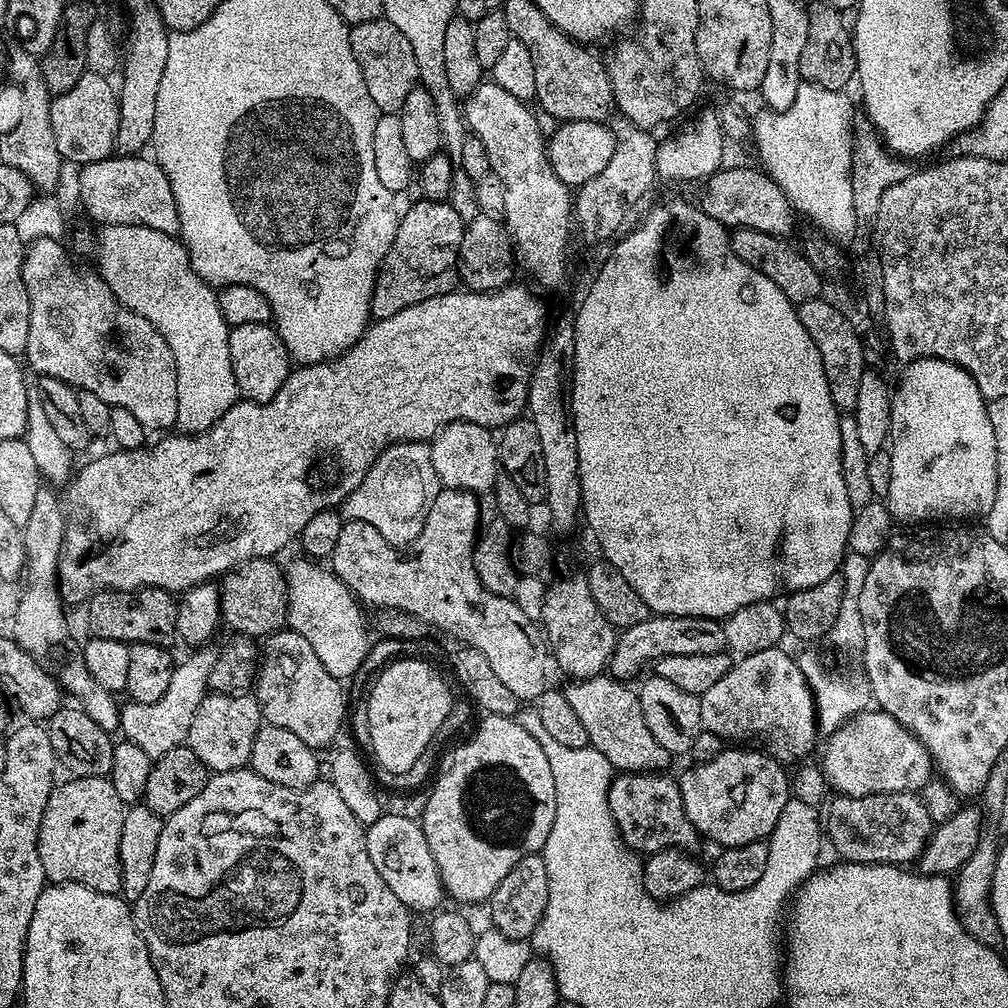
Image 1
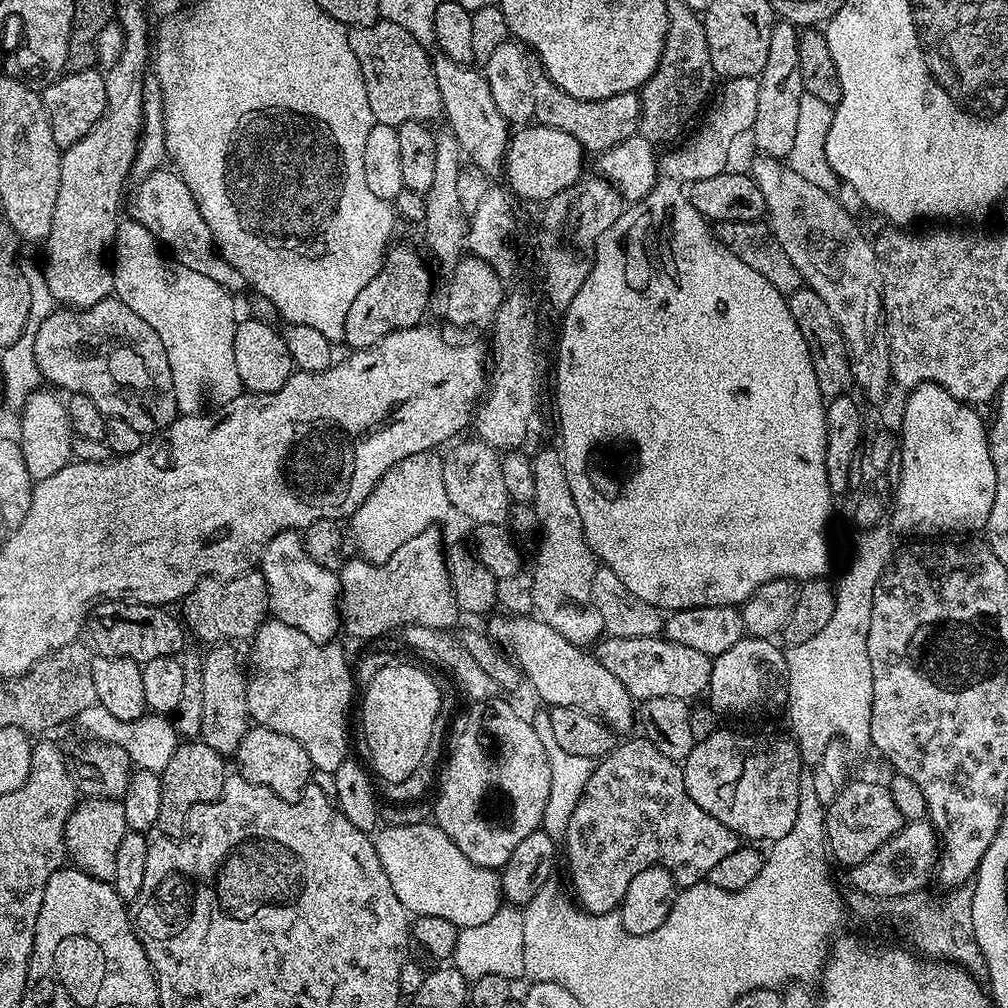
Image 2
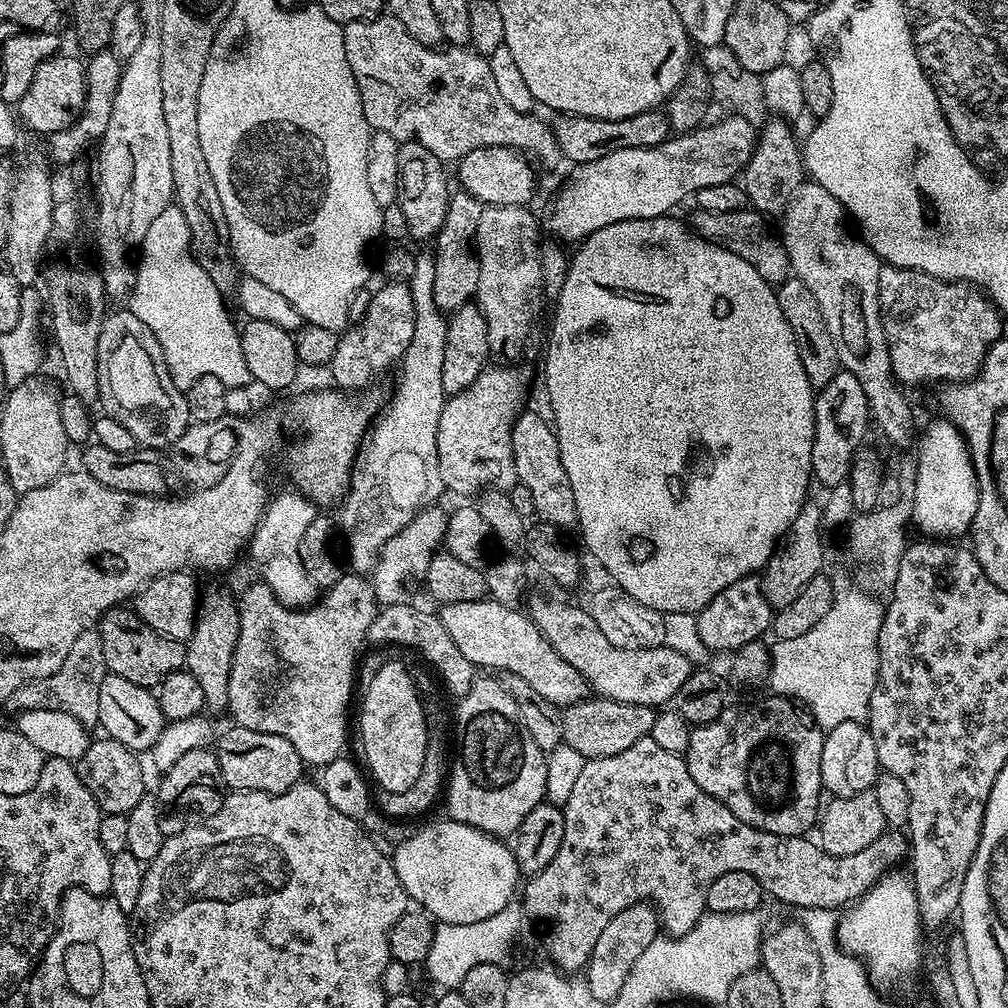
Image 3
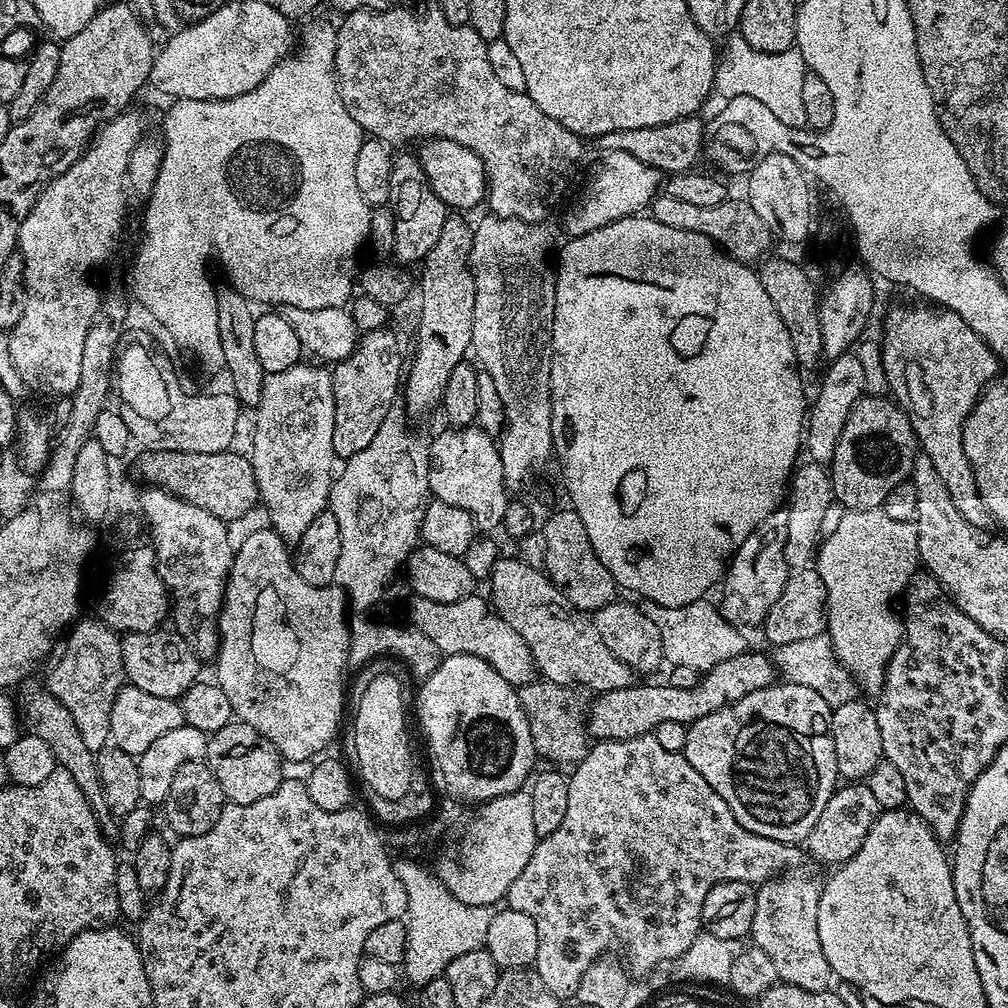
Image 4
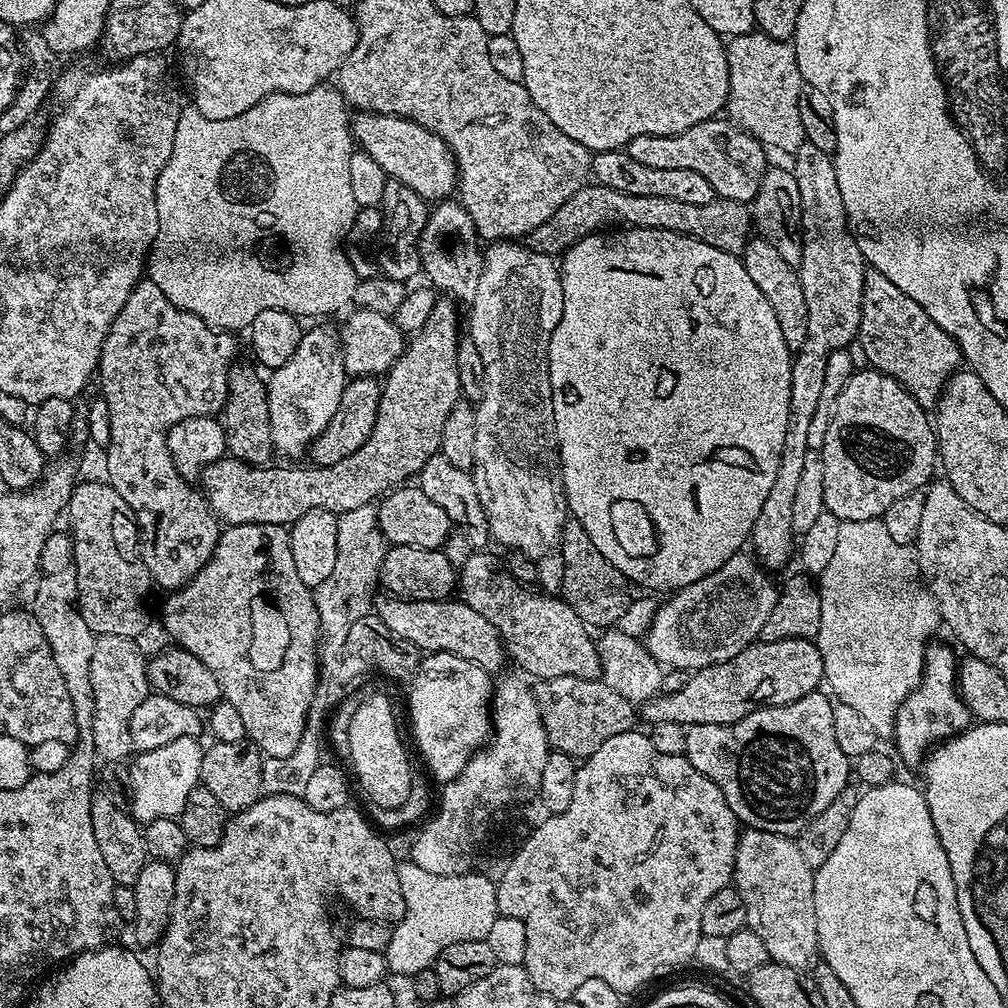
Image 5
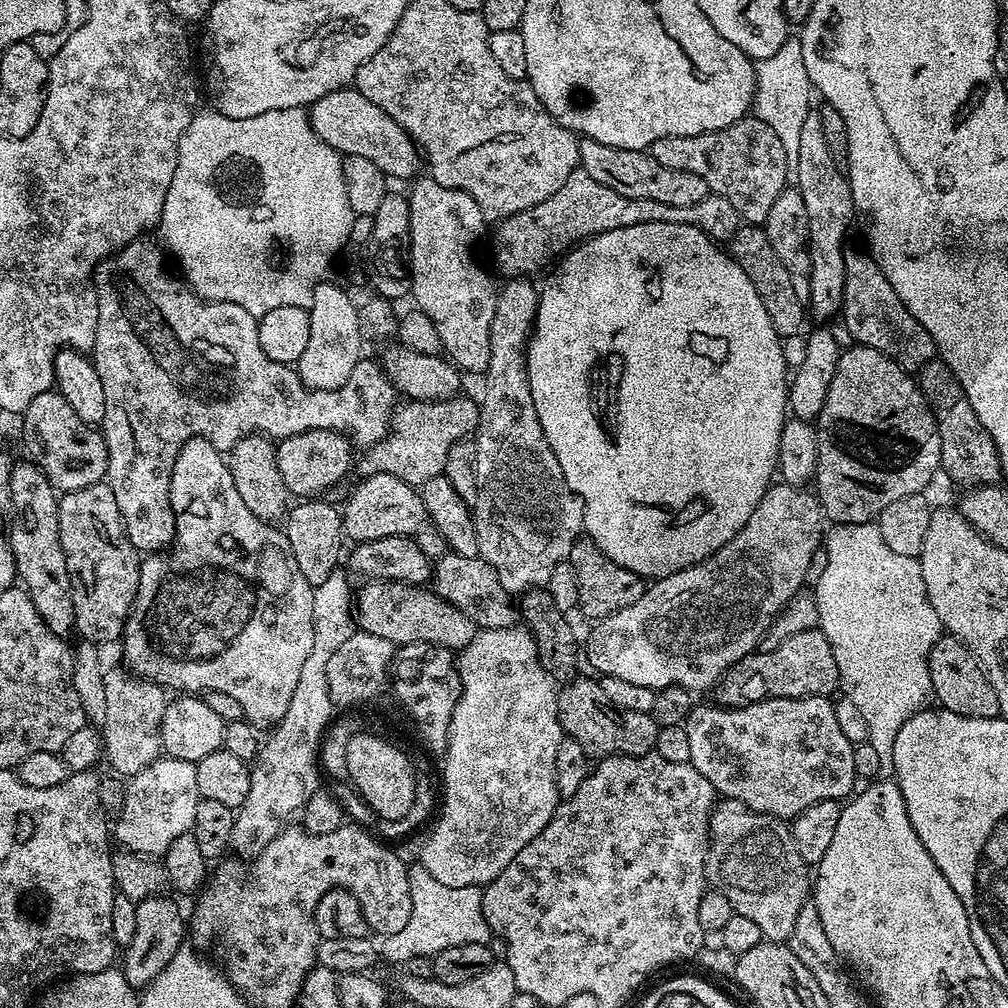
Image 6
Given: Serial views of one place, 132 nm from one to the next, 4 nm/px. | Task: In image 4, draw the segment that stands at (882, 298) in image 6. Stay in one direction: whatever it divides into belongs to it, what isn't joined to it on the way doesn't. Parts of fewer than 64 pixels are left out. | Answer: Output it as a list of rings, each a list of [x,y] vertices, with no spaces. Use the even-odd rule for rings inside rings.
[[[932,306],[924,307],[928,308],[892,308],[885,314],[884,337],[880,340],[880,368],[884,371],[889,390],[893,392],[891,395],[895,403],[903,408],[916,431],[919,451],[934,462],[938,475],[950,490],[950,498],[954,498],[954,506],[958,506],[958,514],[962,514],[970,526],[987,529],[993,523],[993,518],[982,502],[978,482],[974,482],[974,470],[966,458],[962,434],[970,410],[974,410],[985,387],[997,379],[996,371],[1002,364],[990,345],[974,330],[970,330],[970,326],[966,326],[958,314]]]

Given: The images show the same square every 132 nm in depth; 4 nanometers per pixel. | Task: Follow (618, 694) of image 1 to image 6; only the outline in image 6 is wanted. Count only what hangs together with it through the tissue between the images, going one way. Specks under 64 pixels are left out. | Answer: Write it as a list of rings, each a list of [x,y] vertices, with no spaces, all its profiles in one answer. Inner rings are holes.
[[[373,580],[365,585],[354,596],[354,620],[361,632],[378,634],[378,638],[386,638],[394,646],[438,644],[453,650],[466,647],[477,634],[478,626],[469,616],[427,587],[397,580]]]

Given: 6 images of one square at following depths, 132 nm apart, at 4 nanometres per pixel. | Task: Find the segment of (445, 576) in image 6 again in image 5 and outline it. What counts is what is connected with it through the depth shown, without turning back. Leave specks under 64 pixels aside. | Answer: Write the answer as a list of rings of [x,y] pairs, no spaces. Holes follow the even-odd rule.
[[[476,550],[470,558],[466,558],[466,562],[458,569],[458,596],[470,606],[470,610],[478,610],[478,614],[482,614],[482,618],[486,618],[486,622],[498,630],[511,663],[513,660],[521,668],[521,673],[529,672],[524,674],[536,676],[537,681],[563,676],[599,680],[600,655],[596,649],[596,640],[578,618],[578,614],[574,614],[574,610],[560,596],[549,596],[546,592],[521,584],[507,571],[505,561],[490,553],[488,550]]]

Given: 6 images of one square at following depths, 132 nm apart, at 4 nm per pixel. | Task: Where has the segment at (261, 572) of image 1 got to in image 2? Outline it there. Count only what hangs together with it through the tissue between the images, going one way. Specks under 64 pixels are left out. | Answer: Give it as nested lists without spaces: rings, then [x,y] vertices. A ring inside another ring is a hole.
[[[249,570],[229,580],[206,576],[196,583],[189,596],[184,597],[182,607],[184,607],[183,623],[187,631],[191,635],[193,632],[198,639],[212,640],[208,642],[232,642],[228,640],[244,639],[247,641],[255,636],[269,615],[268,587],[264,575],[258,570]]]

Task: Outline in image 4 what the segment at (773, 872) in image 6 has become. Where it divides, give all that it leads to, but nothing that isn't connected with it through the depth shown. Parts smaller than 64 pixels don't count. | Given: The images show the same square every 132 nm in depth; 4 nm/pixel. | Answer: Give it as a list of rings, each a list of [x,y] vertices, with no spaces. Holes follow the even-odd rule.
[[[785,874],[756,888],[756,905],[750,940],[774,962],[777,981],[802,986],[802,990],[825,991],[834,980],[830,963],[822,952],[818,932],[821,885],[808,876]]]

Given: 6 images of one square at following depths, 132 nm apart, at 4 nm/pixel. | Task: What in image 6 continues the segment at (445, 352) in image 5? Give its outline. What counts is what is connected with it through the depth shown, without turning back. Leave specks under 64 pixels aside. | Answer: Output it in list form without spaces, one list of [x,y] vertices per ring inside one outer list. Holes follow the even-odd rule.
[[[457,394],[448,400],[408,400],[401,403],[392,413],[387,435],[363,453],[364,461],[358,464],[361,473],[394,474],[413,486],[422,486],[430,482],[430,478],[441,475],[450,446],[475,433],[480,424],[480,404],[464,395]]]

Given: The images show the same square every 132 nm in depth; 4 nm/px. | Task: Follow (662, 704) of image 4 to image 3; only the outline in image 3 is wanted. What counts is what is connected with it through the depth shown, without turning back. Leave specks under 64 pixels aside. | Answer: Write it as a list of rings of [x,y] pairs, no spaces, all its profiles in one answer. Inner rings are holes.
[[[585,698],[579,700],[577,704],[567,705],[560,714],[560,739],[566,746],[571,746],[573,750],[578,750],[585,760],[594,758],[610,758],[610,754],[619,754],[621,750],[626,750],[638,742],[638,738],[649,735],[654,726],[656,708],[638,706],[630,702],[614,702],[603,698]]]

